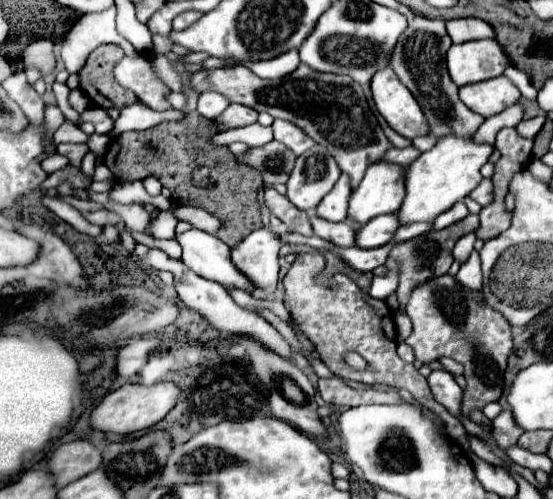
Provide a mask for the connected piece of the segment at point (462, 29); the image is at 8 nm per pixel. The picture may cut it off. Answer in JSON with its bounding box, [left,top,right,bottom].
[447,18,493,44]

